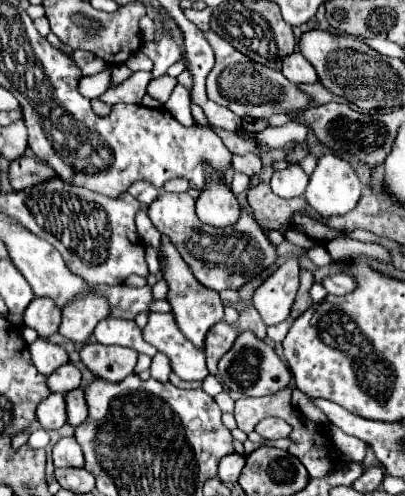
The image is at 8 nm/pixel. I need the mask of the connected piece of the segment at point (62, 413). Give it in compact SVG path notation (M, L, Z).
M50 393L38 409L36 417L44 429L60 429L68 419L66 419L66 401L62 393Z

